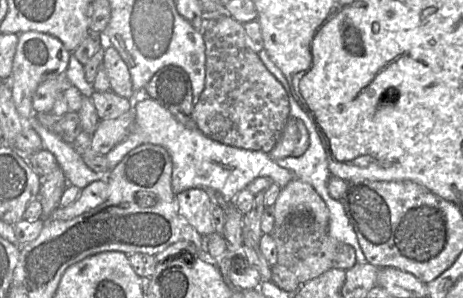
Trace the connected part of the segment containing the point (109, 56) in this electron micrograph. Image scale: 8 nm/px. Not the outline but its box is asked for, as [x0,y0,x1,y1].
[103,47,146,107]

